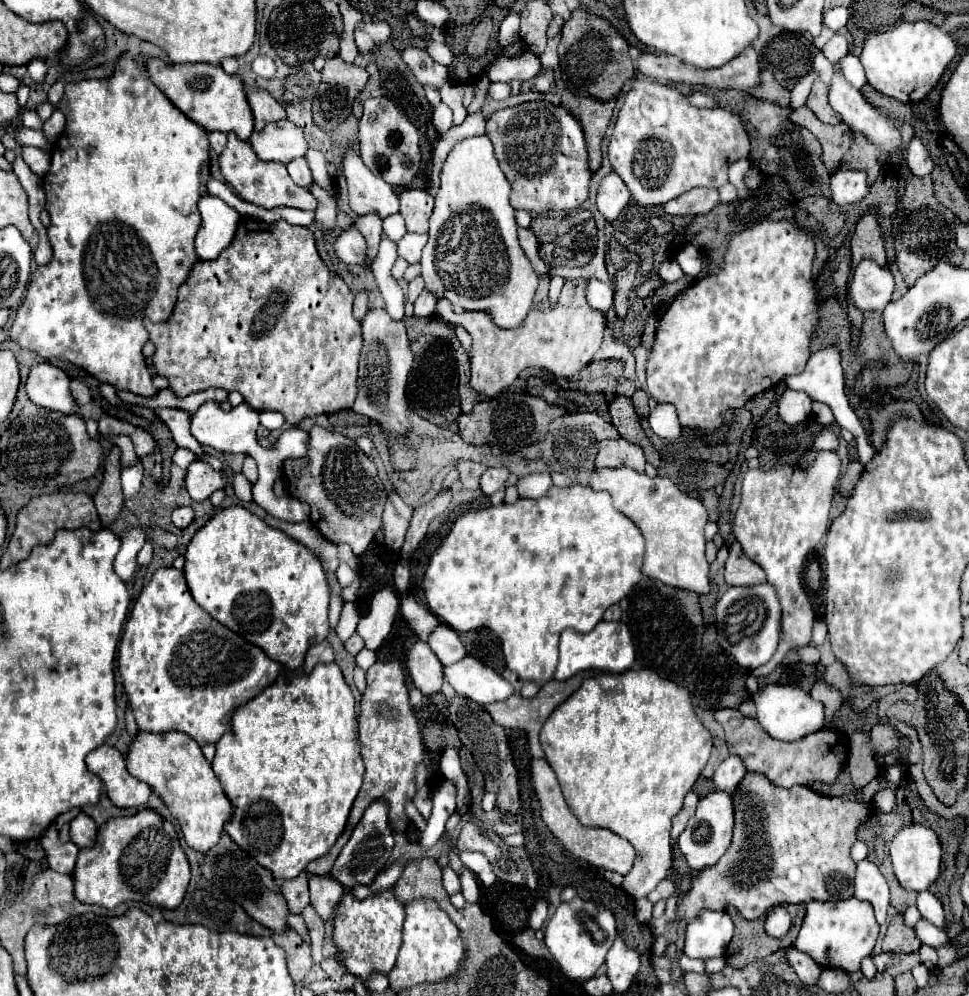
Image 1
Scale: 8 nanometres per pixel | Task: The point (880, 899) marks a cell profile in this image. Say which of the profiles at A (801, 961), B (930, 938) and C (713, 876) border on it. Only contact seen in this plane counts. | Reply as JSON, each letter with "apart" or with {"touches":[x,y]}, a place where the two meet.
{"A":"apart","B":"apart","C":{"touches":[853,879]}}

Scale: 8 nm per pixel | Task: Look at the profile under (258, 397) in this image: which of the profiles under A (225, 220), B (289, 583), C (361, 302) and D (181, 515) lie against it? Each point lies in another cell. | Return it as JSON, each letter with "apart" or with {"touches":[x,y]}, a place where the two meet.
{"A":{"touches":[227,246]},"B":"apart","C":{"touches":[352,311]},"D":"apart"}

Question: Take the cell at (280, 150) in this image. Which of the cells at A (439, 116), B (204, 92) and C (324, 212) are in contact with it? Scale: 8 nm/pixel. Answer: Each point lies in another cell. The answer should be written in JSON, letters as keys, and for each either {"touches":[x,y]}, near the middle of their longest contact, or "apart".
{"A":"apart","B":{"touches":[250,133]},"C":"apart"}

